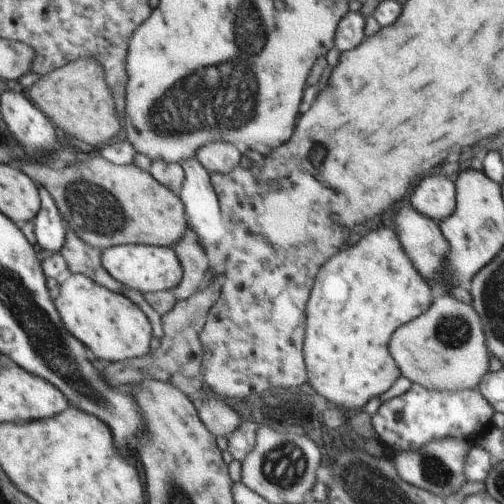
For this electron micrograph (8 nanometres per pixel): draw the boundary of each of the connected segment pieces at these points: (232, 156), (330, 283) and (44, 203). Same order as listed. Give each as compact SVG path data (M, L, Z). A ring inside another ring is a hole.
M220 141L205 144L195 152L199 163L204 165L209 174L211 172L222 174L230 172L240 164L242 160L240 154L241 152L234 144Z
M378 228L360 238L348 250L332 256L319 268L305 310L303 357L307 380L330 405L345 409L362 408L371 398L388 390L401 370L388 352L388 342L400 326L424 314L435 298L429 282L416 270L392 228Z
M38 185L38 188L41 207L32 220L36 240L44 250L58 253L65 243L66 224L52 195L43 185Z

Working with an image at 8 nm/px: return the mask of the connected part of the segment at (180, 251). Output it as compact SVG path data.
M187 224L182 238L173 246L182 263L183 279L172 290L178 299L187 299L204 284L204 272L208 268L208 258L203 251L199 238L191 226Z

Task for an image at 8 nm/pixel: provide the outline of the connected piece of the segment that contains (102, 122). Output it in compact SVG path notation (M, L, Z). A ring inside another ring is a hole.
M78 57L68 64L42 75L26 90L36 106L53 122L60 133L70 135L88 144L92 151L104 146L120 132L120 118L111 88L105 79L102 63L94 57Z

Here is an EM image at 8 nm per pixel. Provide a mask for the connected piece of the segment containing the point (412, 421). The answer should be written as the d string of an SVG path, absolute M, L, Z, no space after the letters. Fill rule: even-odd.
M412 383L410 389L400 396L383 402L379 409L371 416L371 423L382 445L386 446L391 454L396 451L418 450L421 446L440 440L444 437L469 437L476 433L485 433L492 426L492 415L495 410L479 388L468 390L436 390L427 389L419 384ZM396 414L402 418L396 420Z

